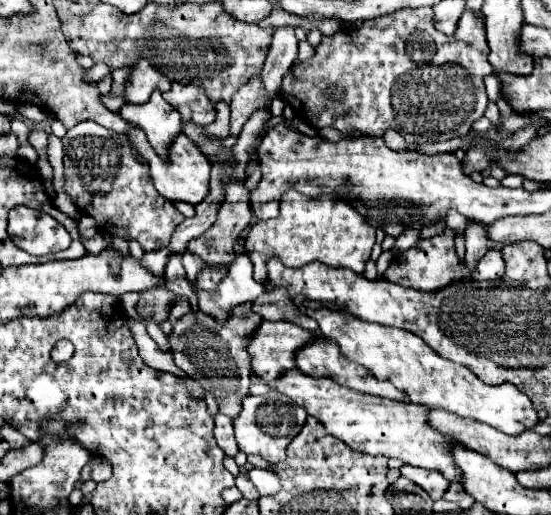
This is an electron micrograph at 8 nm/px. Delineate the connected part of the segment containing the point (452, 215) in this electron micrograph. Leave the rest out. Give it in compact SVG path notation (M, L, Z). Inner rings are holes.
M449 210L449 214L447 214L447 228L455 234L455 236L459 236L459 234L465 234L465 230L467 230L467 218L463 218L459 212L455 212L455 210Z

